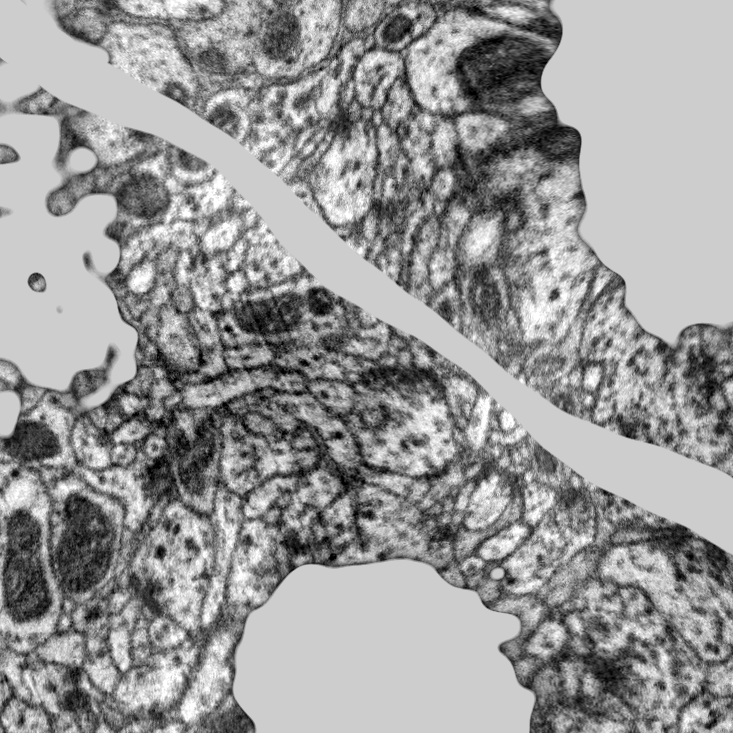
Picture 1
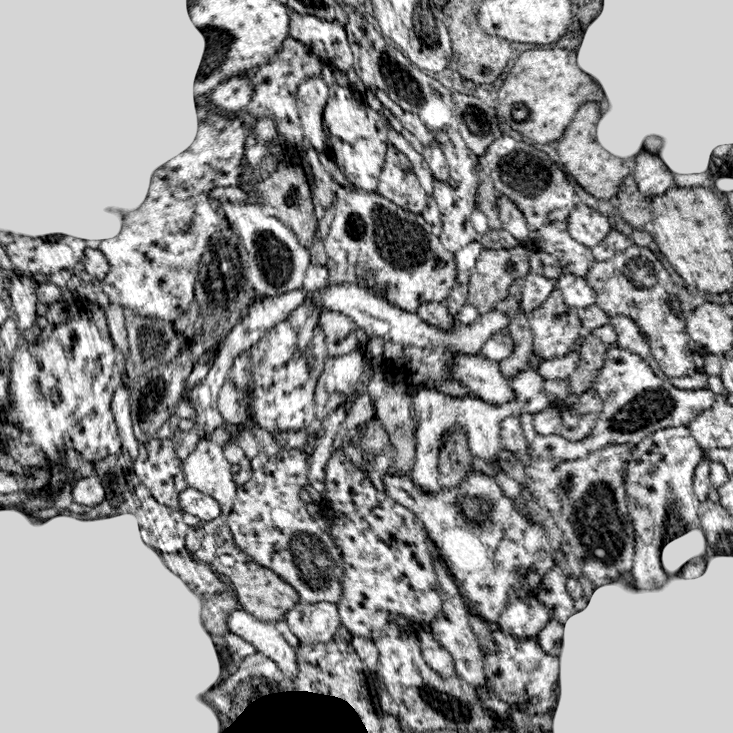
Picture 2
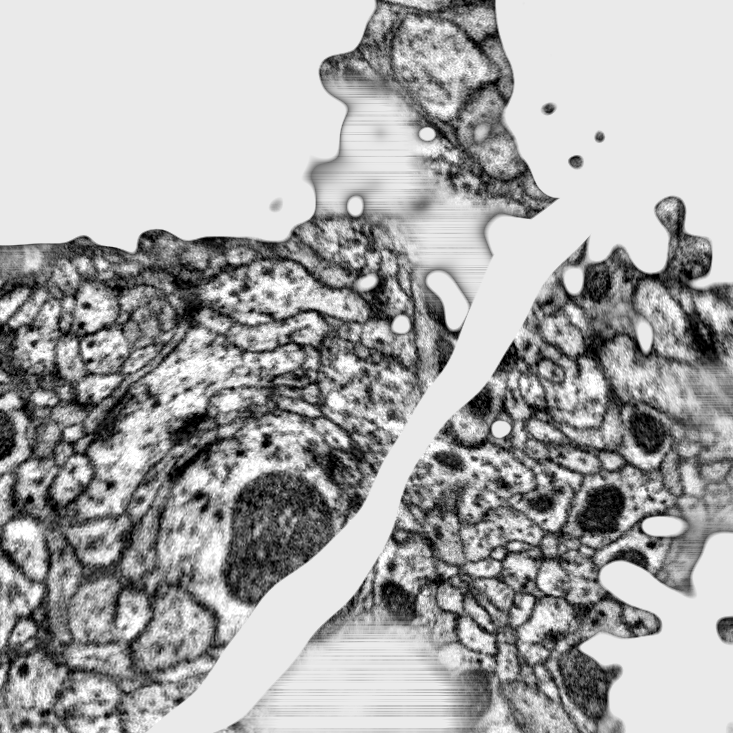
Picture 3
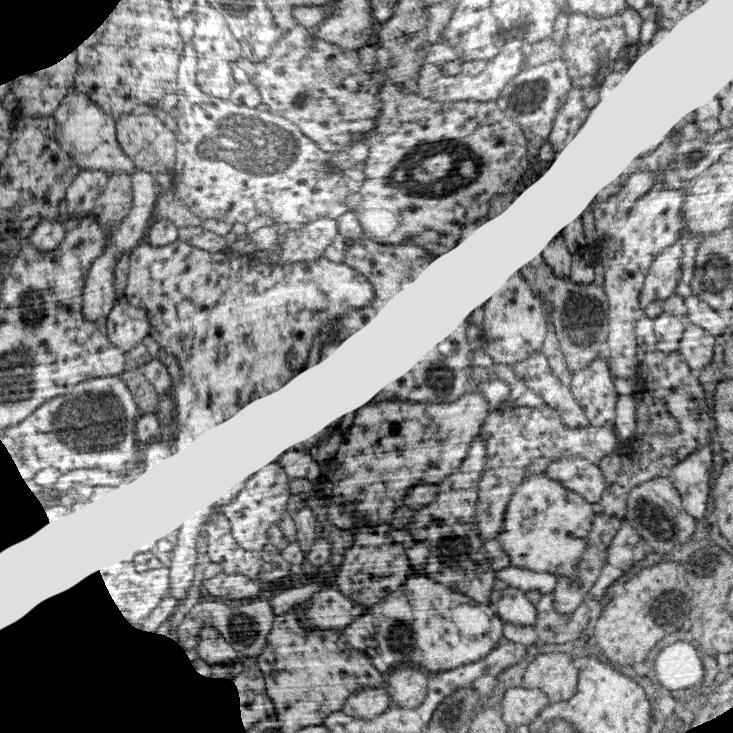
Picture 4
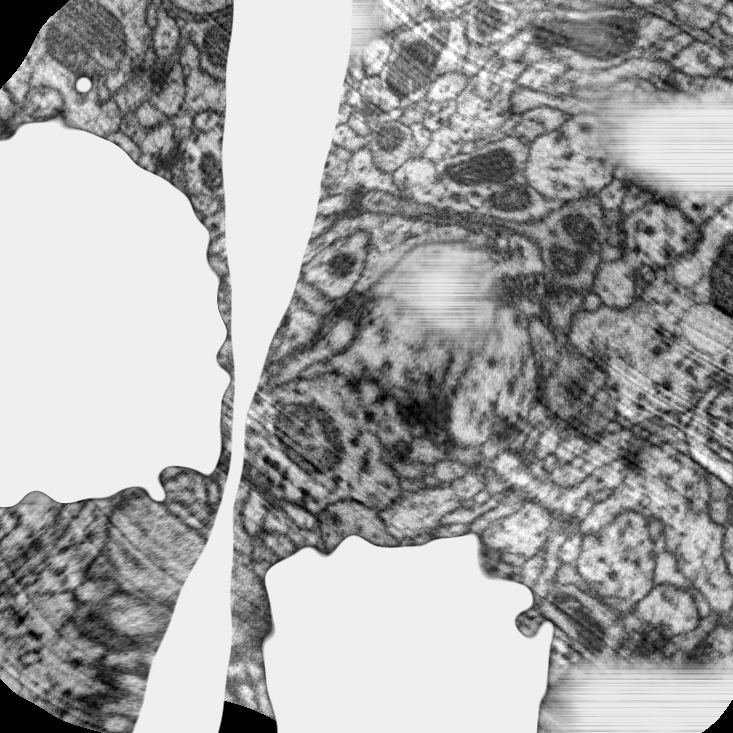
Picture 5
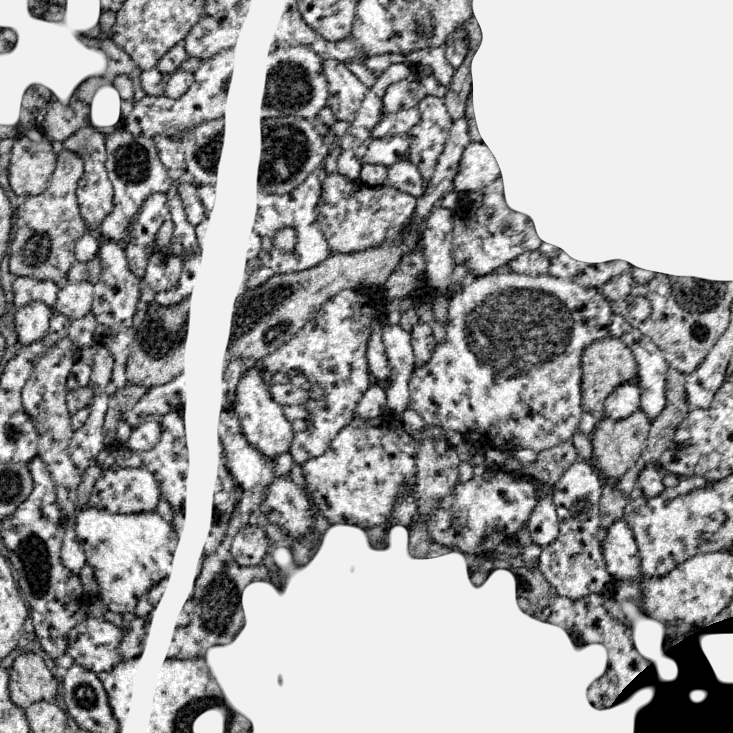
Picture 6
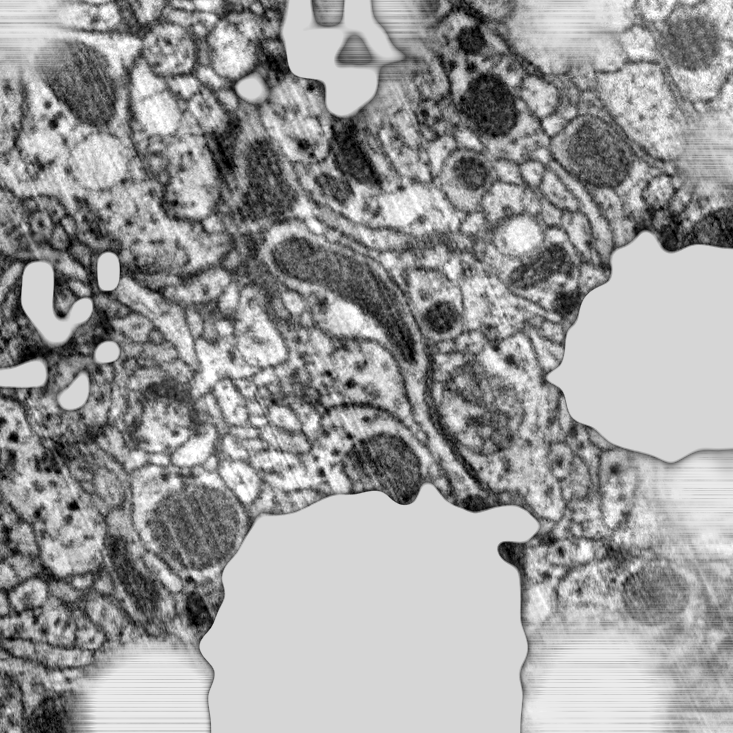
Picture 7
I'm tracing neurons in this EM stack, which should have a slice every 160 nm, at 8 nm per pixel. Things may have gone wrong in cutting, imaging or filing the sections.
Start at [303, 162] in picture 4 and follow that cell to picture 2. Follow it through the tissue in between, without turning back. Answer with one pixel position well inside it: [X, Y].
[272, 526]

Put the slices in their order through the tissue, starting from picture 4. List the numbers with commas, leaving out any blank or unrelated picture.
4, 3, 6, 1, 2, 5, 7

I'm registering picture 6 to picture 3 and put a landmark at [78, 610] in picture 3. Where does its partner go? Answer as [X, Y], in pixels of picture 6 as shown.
[626, 459]

